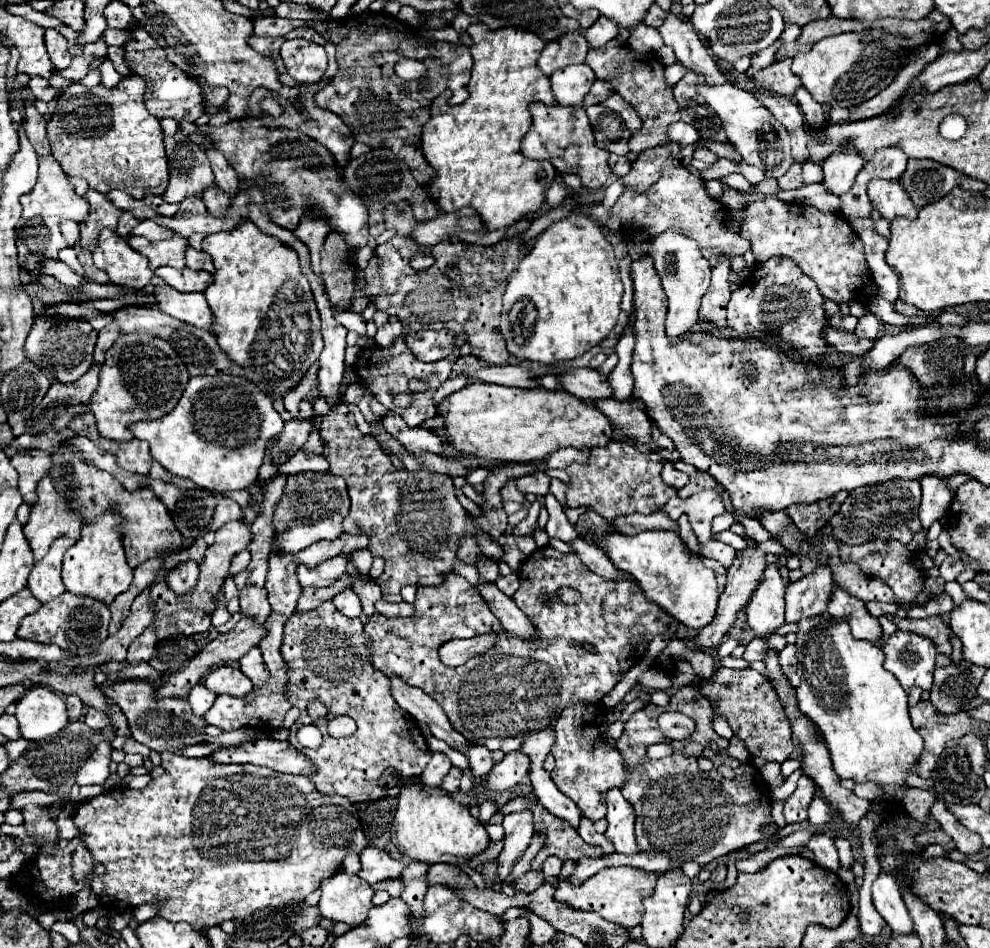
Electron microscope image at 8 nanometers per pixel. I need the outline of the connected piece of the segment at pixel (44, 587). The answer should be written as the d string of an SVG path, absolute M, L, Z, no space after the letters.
M58 537L50 545L48 553L34 565L34 569L28 577L28 589L42 603L52 601L60 593L66 591L64 581L60 577L60 571L62 571L62 557L72 543L76 543L76 541L70 539L70 537Z

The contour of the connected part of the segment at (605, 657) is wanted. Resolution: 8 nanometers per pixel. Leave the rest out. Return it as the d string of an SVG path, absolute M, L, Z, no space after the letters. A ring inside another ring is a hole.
M548 545L536 549L536 551L532 553L532 557L528 557L528 559L522 563L522 567L520 567L520 581L522 581L522 583L520 583L520 589L518 589L516 595L514 595L514 601L516 601L518 607L532 619L534 627L538 629L538 635L536 635L536 639L540 637L538 641L524 641L524 639L506 637L504 631L502 631L502 625L498 623L498 619L494 617L494 613L488 609L486 601L478 595L478 591L476 591L462 575L456 575L456 573L454 573L454 575L450 575L450 579L446 579L446 583L442 583L442 585L438 585L438 587L418 587L418 591L416 591L414 613L412 613L410 617L394 617L394 619L388 619L388 617L384 617L384 615L374 613L372 619L364 625L364 633L366 633L366 637L370 639L370 655L368 655L368 657L370 657L372 665L374 665L376 669L380 669L384 675L398 675L398 677L402 677L408 685L420 687L422 691L426 691L426 695L430 695L432 699L436 699L438 705L440 705L440 707L444 709L444 713L448 715L452 727L458 729L458 733L462 733L462 735L468 739L468 743L484 745L484 747L488 747L490 751L500 749L500 751L504 751L504 753L510 753L510 751L518 749L518 751L526 753L526 755L530 757L530 781L532 781L532 787L534 787L534 793L536 793L538 801L544 805L544 809L546 809L550 815L554 815L554 817L566 821L568 825L572 825L574 829L578 829L580 819L582 819L582 811L576 807L576 803L574 803L572 799L568 799L566 795L562 795L562 793L558 791L558 787L554 787L554 781L550 779L550 773L542 767L544 757L550 753L550 749L552 749L552 745L554 745L554 723L556 723L556 719L560 717L560 713L564 711L564 707L568 707L568 703L570 703L572 699L582 699L582 701L586 701L586 703L596 703L596 701L600 701L608 691L612 691L612 687L622 679L622 675L624 675L632 665L636 665L636 663L642 659L642 655L646 653L648 643L650 643L654 637L658 637L658 635L670 635L670 637L674 637L678 625L676 625L676 619L674 619L672 615L668 615L668 613L666 613L664 609L660 609L656 603L648 601L646 595L644 595L644 591L642 591L636 583L612 583L612 581L608 581L608 579L602 579L600 575L594 575L594 573L578 559L578 555L576 555L574 551L570 551L570 553L558 553L556 549L552 549L552 547L548 547ZM560 587L574 587L574 589L578 589L580 595L582 595L582 601L580 601L578 605L564 605L564 603L560 603L560 601L554 597L554 593L548 593L548 589L560 589ZM546 593L548 593L550 597L548 597L548 601L542 601L542 595L546 595ZM492 631L496 631L500 637L498 637L496 645L494 645L490 651L486 651L484 655L478 655L478 657L474 657L474 659L470 659L470 661L466 661L464 665L454 667L454 669L452 669L452 667L446 667L446 665L440 661L438 649L440 649L442 643L446 643L446 641L450 641L450 639L468 639L468 637L476 637L476 635L480 635L480 633L492 633ZM584 643L596 645L596 651L594 651L594 653L588 653L588 651L582 647Z

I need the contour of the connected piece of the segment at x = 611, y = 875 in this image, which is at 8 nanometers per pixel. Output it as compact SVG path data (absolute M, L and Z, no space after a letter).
M568 859L562 865L562 871L558 875L558 889L554 899L560 903L570 903L574 909L582 911L596 911L600 917L604 917L610 923L616 923L620 927L632 929L640 923L642 919L642 899L648 897L654 889L654 879L658 877L656 873L646 873L636 867L608 867L592 875L590 879L582 881L580 885L572 883L572 873L576 871L576 861Z

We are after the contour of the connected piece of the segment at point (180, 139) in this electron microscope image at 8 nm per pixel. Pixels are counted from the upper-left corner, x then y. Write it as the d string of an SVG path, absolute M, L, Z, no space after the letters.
M178 131L176 135L166 137L166 155L170 165L170 185L162 195L164 201L180 203L214 185L206 153L188 135Z

